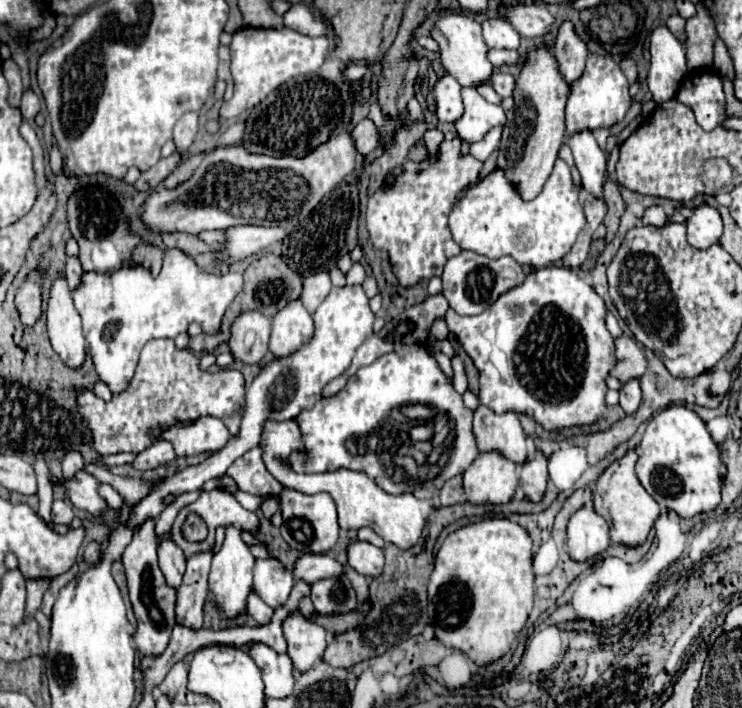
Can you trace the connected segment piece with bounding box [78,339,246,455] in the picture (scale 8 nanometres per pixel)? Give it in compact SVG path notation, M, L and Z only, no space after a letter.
M152 339L142 349L136 375L124 393L114 395L112 401L102 401L92 391L82 391L78 393L78 405L84 423L92 429L94 449L100 455L114 455L122 451L140 453L152 447L168 427L204 415L222 419L230 433L236 435L244 413L244 393L244 377L240 371L202 371L198 357L190 349L176 349L172 339Z

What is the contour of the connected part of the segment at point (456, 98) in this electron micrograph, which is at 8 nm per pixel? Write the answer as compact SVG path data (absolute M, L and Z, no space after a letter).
M450 75L438 79L436 83L436 103L438 103L438 119L442 123L456 123L464 113L464 103L460 97L460 85Z

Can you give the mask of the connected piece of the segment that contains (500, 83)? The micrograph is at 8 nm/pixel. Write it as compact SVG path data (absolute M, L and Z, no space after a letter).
M494 73L492 75L492 87L496 89L498 95L510 97L514 93L514 87L516 87L516 77L510 73Z

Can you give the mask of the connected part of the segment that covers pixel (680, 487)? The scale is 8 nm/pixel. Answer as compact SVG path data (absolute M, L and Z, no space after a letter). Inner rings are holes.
M672 405L666 407L664 411L656 413L646 427L646 433L642 437L642 443L638 445L638 463L636 463L636 475L638 481L642 483L642 487L654 497L654 501L662 507L662 513L666 511L674 511L680 517L694 517L698 513L706 513L706 511L714 511L720 501L720 489L722 489L722 475L724 475L724 463L720 459L720 447L718 443L710 437L706 423L690 409L686 409L684 405Z

